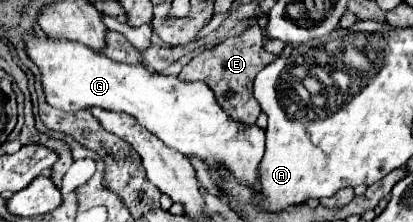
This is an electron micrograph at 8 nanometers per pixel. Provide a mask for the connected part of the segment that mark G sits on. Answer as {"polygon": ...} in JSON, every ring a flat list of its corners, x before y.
{"polygon":[[24,33,22,41,26,55,40,69,48,105,70,113,100,107,132,115,172,149,184,155,198,155,214,165,224,165,238,181,256,183,256,169,264,155,264,129,240,125,226,117,220,105,216,105,212,89,202,81,186,83,172,75,154,73,144,65,118,63,78,41,52,39,46,33]]}

